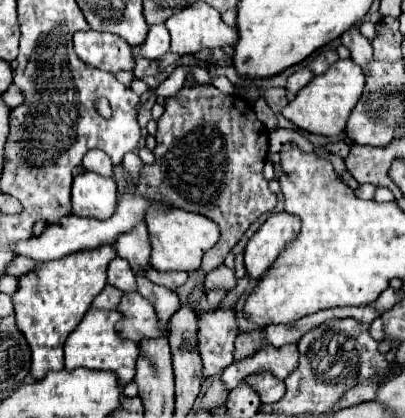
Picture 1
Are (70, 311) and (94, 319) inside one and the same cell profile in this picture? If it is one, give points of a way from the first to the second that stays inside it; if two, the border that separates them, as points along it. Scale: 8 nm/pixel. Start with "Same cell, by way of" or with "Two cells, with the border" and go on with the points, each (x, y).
Two cells, with the border (64, 369), (65, 342), (81, 323), (83, 316), (92, 307)

